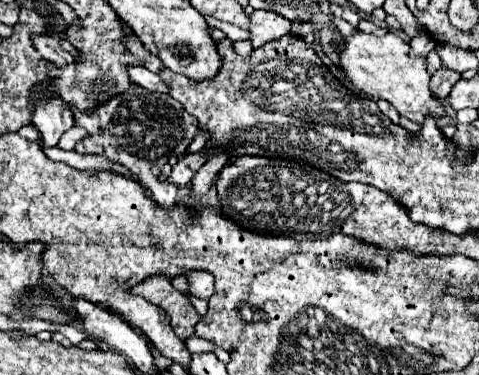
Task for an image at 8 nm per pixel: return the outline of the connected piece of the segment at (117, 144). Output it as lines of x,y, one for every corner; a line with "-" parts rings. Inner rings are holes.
135,85
131,87
131,91
113,97
109,103
97,107
93,113
87,115
83,111
73,111
73,117
77,125
85,127
91,133
91,137
77,143
77,153
103,155
125,165
133,173
133,177
151,191
151,197
159,205
175,205
177,187
173,183
161,183
159,175
169,157
177,157
187,149
187,145
199,131
199,123
195,123
195,117
189,115
171,95
153,93

